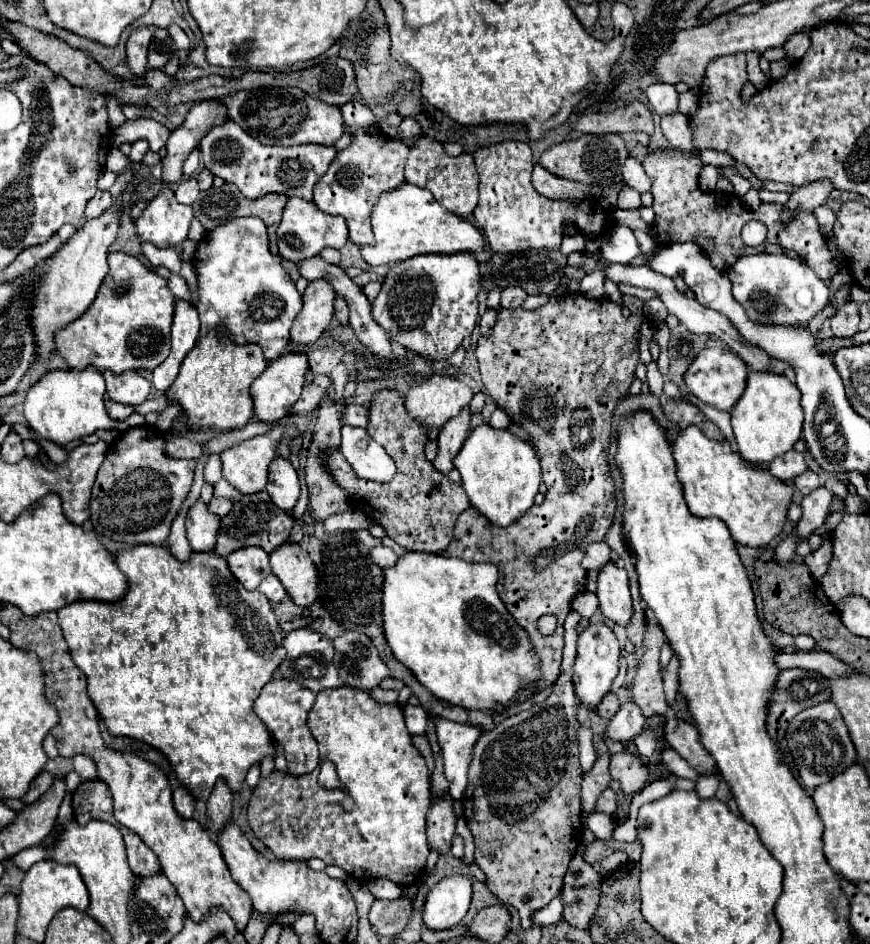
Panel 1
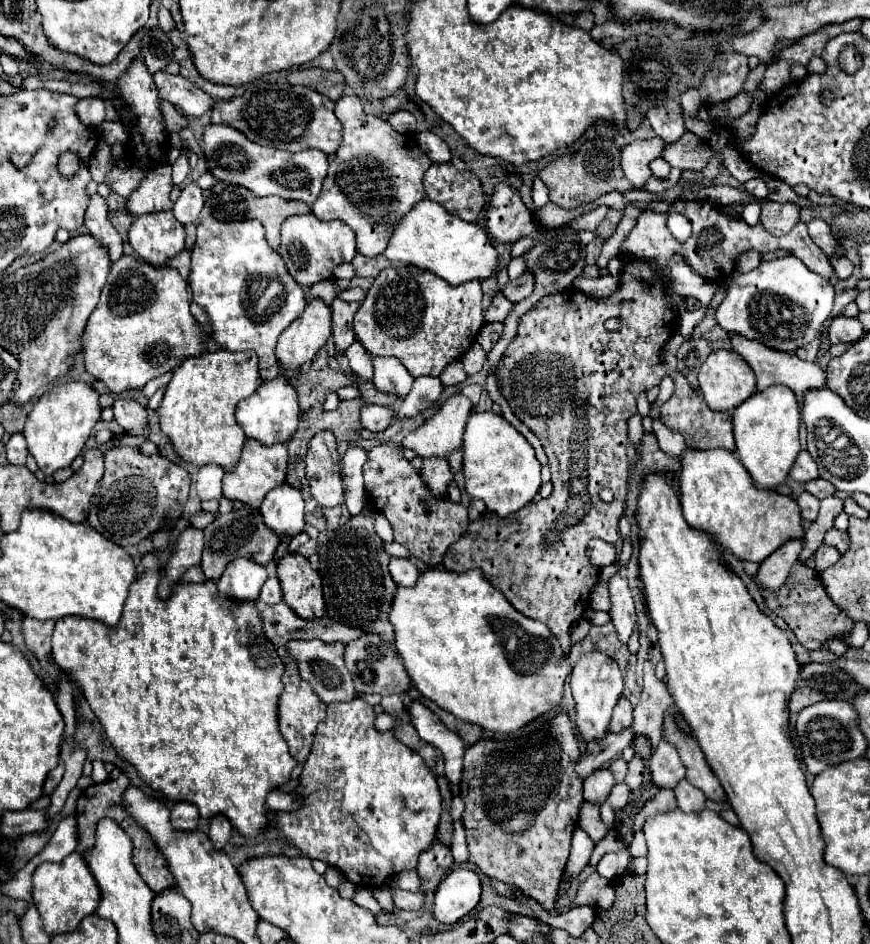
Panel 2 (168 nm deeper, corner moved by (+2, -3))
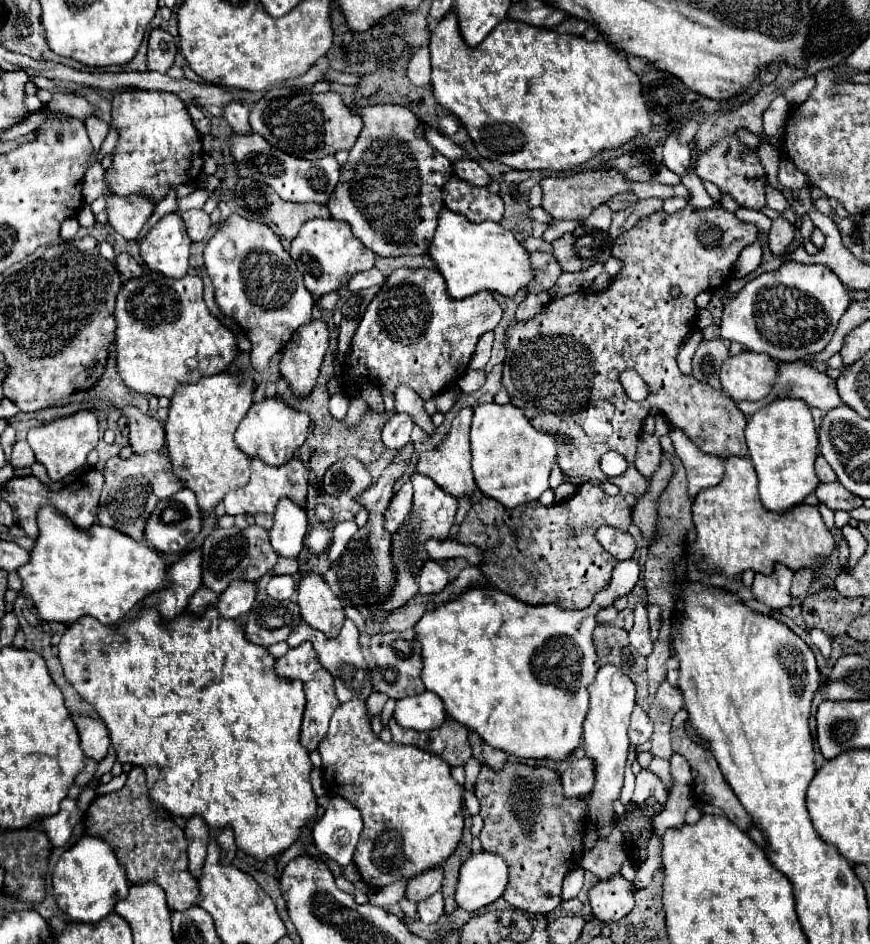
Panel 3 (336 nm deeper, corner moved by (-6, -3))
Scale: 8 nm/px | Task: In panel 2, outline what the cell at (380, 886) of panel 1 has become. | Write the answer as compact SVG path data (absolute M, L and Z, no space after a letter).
M390 887L392 891L392 899L394 899L394 905L398 909L408 909L408 911L416 911L424 905L424 895L420 893L412 893L412 891L404 891L404 889L398 889L398 887Z

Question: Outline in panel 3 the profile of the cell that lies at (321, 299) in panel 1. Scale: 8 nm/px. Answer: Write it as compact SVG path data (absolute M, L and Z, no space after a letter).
M310 321L284 347L280 361L280 375L288 381L294 397L308 397L316 387L318 369L328 351L328 325L324 321Z

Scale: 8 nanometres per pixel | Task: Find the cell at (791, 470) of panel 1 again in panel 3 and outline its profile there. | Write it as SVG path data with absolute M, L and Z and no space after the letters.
M820 455L818 461L816 461L816 475L822 483L830 483L830 481L836 481L836 473L832 471L832 467L826 463L826 459Z

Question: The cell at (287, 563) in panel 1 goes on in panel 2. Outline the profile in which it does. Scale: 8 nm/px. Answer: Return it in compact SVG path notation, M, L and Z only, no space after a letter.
M288 553L278 561L278 579L282 585L284 601L296 615L302 619L316 619L324 615L324 597L322 597L322 579L316 569L310 567L310 561L300 553Z

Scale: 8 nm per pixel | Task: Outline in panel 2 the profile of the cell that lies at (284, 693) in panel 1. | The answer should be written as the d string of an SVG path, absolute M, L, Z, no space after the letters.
M286 655L284 665L286 665L286 671L282 675L284 677L284 691L280 693L280 699L278 699L278 727L280 727L280 733L284 735L286 743L290 745L290 755L298 763L306 763L306 759L312 751L316 725L326 717L326 705L318 699L318 695L312 691L312 687L300 679L296 661L292 657Z

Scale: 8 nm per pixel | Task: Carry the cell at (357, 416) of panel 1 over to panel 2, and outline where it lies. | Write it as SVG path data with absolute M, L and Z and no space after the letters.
M364 401L362 409L360 409L360 423L362 423L364 429L378 433L378 431L384 431L390 425L392 415L394 413L390 409Z

